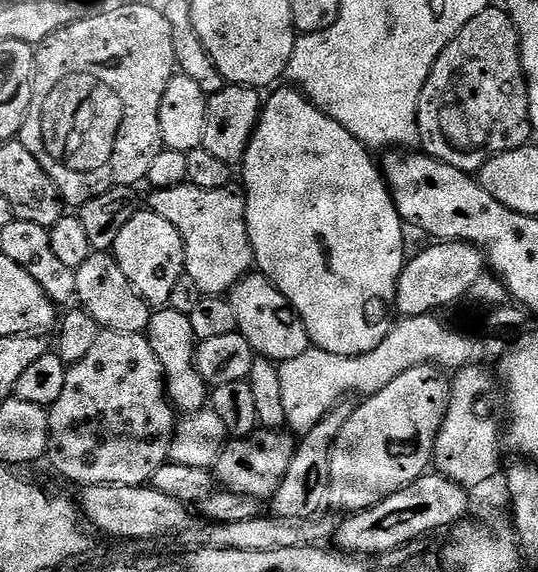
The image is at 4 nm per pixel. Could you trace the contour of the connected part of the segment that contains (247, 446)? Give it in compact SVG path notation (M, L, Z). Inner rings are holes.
M260 428L250 437L228 440L223 446L223 454L213 466L218 484L224 490L249 497L274 497L277 487L281 487L281 479L285 479L285 471L289 471L289 463L295 457L296 444L296 438L290 432L265 428Z

